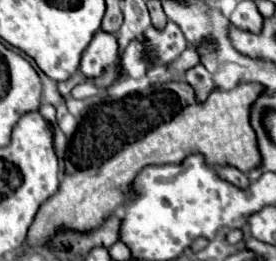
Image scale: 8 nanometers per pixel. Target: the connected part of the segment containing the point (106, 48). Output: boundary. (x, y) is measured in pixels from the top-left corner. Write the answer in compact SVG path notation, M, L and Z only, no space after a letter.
M97 31L95 39L89 43L81 57L81 71L89 77L97 77L105 67L113 65L119 57L119 43L115 43L115 33Z

